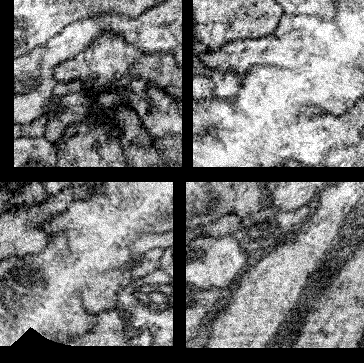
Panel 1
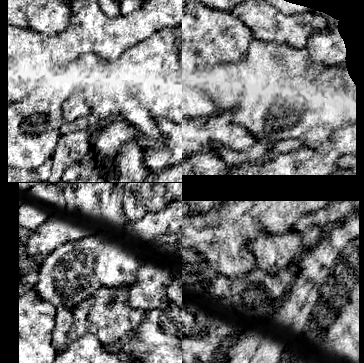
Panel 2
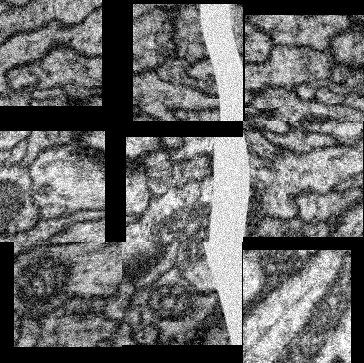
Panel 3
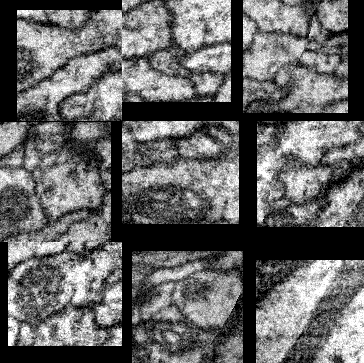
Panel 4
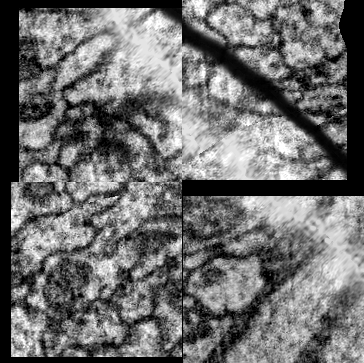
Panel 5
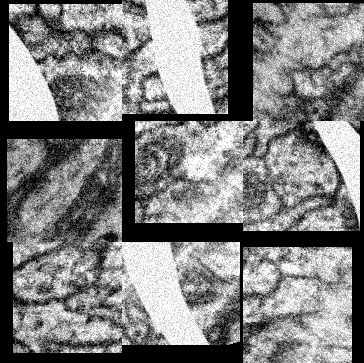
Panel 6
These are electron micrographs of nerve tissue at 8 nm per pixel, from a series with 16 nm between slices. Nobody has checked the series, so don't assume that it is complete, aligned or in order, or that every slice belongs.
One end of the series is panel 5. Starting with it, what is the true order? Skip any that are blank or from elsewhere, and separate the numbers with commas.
5, 1, 4, 2, 3, 6

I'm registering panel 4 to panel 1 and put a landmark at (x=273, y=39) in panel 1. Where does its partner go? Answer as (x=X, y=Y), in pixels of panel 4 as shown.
(x=247, y=55)

